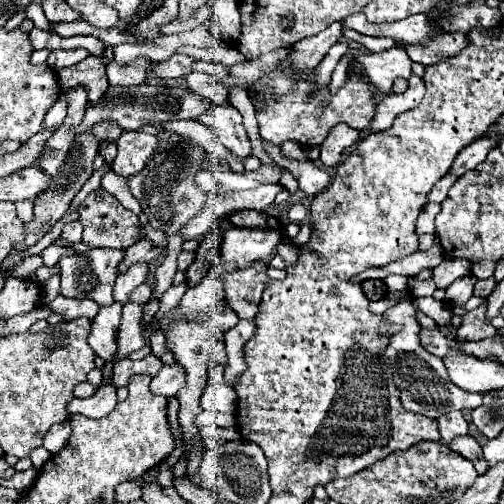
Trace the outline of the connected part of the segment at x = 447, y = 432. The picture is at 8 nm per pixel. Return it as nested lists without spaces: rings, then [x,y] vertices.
[[[452,411],[448,415],[442,415],[438,419],[438,431],[440,431],[440,443],[442,445],[450,445],[452,439],[456,439],[458,435],[470,433],[468,423],[460,411]]]

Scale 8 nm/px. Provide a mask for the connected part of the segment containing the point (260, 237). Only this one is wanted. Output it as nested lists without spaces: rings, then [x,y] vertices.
[[[232,227],[224,235],[222,259],[236,263],[238,269],[248,267],[256,261],[268,261],[276,245],[280,243],[278,229],[260,229],[260,227]]]

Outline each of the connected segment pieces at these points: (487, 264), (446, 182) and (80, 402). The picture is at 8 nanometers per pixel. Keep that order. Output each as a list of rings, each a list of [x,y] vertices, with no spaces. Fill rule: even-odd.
[[[482,260],[472,264],[471,272],[477,279],[487,279],[493,276],[495,267],[495,262]]]
[[[446,173],[446,175],[432,187],[432,191],[430,191],[430,195],[428,195],[428,201],[432,201],[432,203],[442,203],[442,201],[446,199],[448,189],[452,187],[454,181],[456,181],[456,175],[454,175],[454,173]]]
[[[112,381],[100,385],[92,397],[88,399],[72,399],[68,403],[68,413],[80,413],[86,417],[104,417],[106,413],[110,413],[116,407],[116,387],[112,385]]]

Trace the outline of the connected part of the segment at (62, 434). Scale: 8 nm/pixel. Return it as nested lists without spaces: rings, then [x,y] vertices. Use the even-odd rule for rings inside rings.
[[[66,419],[60,425],[50,427],[50,431],[44,437],[44,447],[54,455],[58,451],[62,451],[62,447],[66,445],[66,439],[70,437],[70,419]]]

